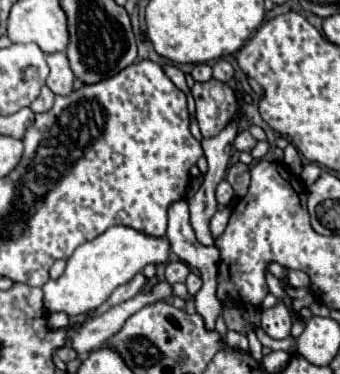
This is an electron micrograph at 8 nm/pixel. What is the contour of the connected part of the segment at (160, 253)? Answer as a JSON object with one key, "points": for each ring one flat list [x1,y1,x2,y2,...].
{"points":[[126,226,108,228,102,236,78,246,76,252,68,258,64,274,58,280,48,280,42,286,44,308,48,312,64,312,70,318,88,314,104,304,118,286,132,280,132,276,138,274,146,264,166,264,168,250,170,246,166,240,144,236,142,232]]}

